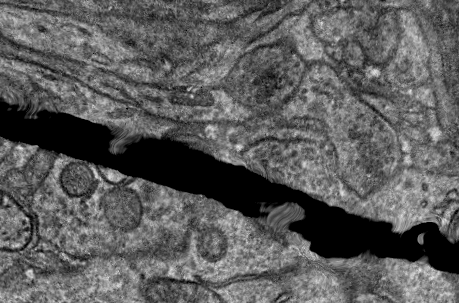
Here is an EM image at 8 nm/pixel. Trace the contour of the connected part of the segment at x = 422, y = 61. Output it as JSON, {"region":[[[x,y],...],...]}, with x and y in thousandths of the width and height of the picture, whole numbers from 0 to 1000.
{"region":[[[865,30],[856,36],[863,46],[869,129],[854,188],[832,218],[832,267],[854,294],[885,300],[935,271],[935,162],[904,30]]]}

